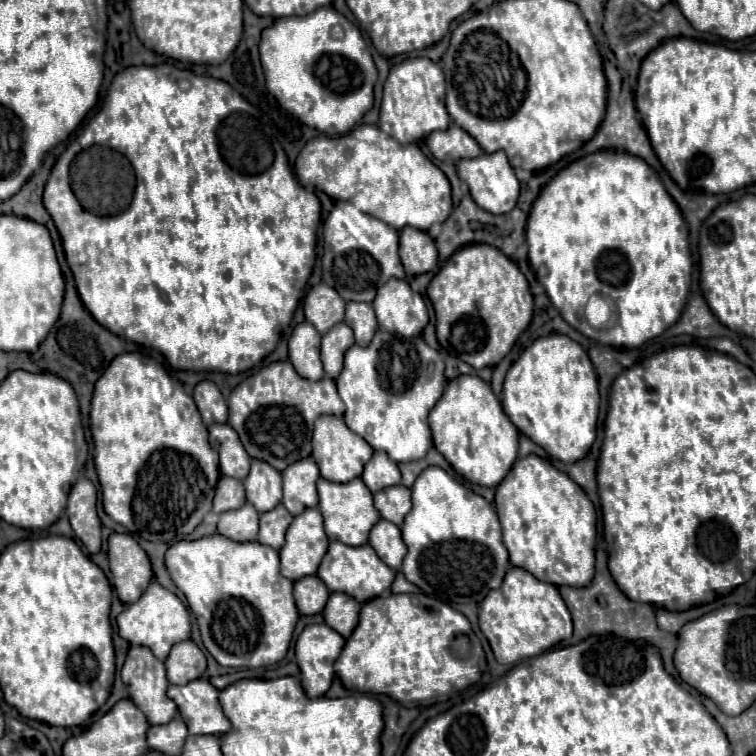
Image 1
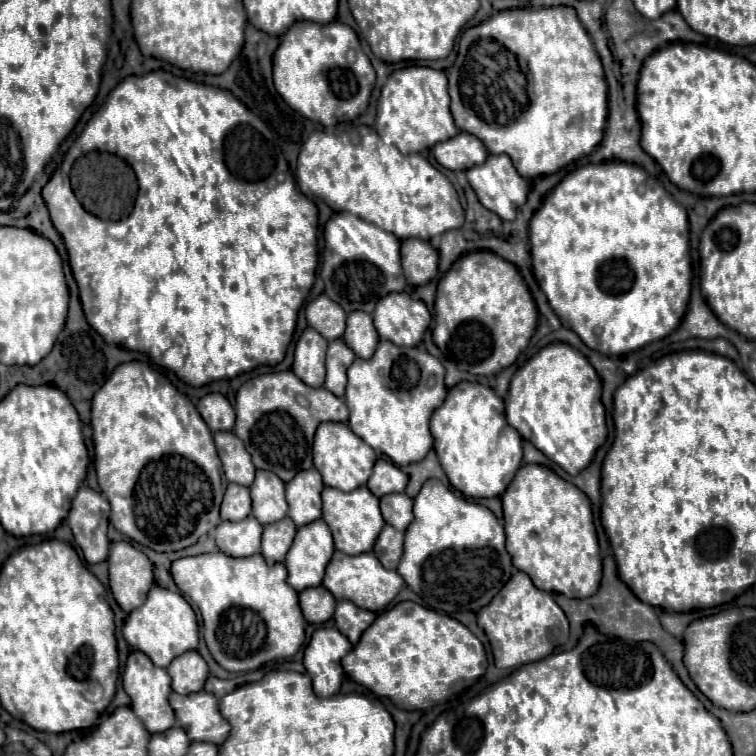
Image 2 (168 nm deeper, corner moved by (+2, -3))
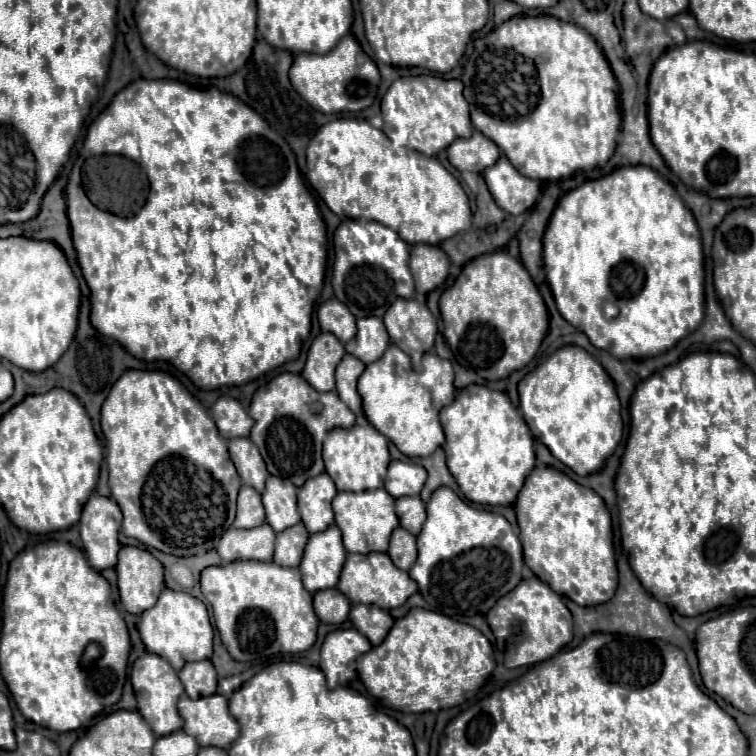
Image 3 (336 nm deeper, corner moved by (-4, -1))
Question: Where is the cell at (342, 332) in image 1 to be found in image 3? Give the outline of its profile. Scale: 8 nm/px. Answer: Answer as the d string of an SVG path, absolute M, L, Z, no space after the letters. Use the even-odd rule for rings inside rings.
M345 354L335 370L337 394L355 414L361 414L361 398L357 392L357 378L361 376L363 370L365 370L365 364L351 354Z

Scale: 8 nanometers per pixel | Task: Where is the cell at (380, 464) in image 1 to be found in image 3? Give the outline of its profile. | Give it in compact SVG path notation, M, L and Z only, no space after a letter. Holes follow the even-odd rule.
M393 460L387 470L385 478L385 490L393 498L401 496L417 496L427 480L427 472L423 466L411 464L411 462L399 462Z

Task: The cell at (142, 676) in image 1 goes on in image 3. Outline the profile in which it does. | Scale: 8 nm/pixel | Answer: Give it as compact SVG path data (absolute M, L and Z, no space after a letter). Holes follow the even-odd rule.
M151 652L143 654L141 658L133 662L131 684L135 690L135 698L137 698L137 708L157 736L171 734L173 730L183 728L183 720L177 712L177 698L183 694L183 684L177 672L169 666L169 662L165 662L161 656L151 654Z

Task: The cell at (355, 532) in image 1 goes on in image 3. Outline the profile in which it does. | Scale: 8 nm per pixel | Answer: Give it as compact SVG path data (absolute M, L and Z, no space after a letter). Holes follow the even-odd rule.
M383 488L377 490L365 490L365 492L339 492L333 498L333 512L335 512L335 524L339 526L343 534L343 546L347 552L387 552L389 546L389 534L395 526L399 526L399 518L393 510L395 498L389 498Z

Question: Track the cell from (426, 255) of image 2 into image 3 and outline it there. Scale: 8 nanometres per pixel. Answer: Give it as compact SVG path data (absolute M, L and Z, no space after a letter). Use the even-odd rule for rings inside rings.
M413 244L411 246L411 262L415 288L421 294L427 294L441 286L449 274L449 256L431 244Z

